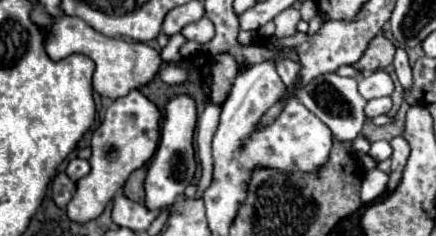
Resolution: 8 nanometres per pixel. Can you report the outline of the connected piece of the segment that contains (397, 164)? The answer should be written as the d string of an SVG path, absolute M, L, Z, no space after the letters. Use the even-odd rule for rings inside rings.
M400 136L400 138L394 138L392 142L392 172L390 172L390 182L388 182L388 190L394 192L398 182L402 180L402 170L406 168L406 162L408 162L408 156L410 156L410 144Z

